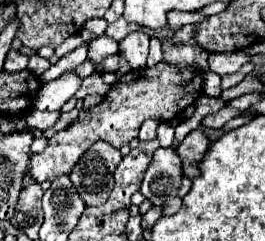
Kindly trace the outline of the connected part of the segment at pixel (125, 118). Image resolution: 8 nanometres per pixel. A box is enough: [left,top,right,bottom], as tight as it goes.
[28,61,202,183]

